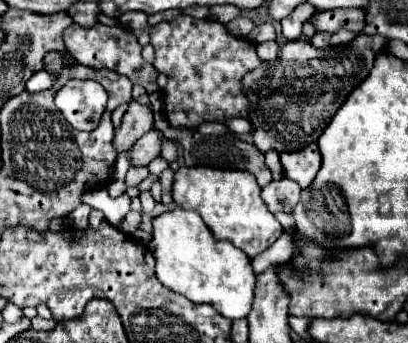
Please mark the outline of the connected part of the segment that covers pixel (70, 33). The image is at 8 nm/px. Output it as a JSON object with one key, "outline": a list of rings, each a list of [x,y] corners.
{"outline":[[[102,23],[90,27],[90,29],[80,27],[80,25],[70,25],[64,31],[64,43],[66,43],[66,51],[78,63],[94,67],[94,69],[110,69],[120,75],[126,75],[134,85],[142,85],[148,93],[158,91],[158,83],[156,83],[158,71],[154,69],[154,65],[150,65],[142,59],[142,45],[138,43],[138,39],[132,31],[126,31],[122,27],[108,27]]]}

